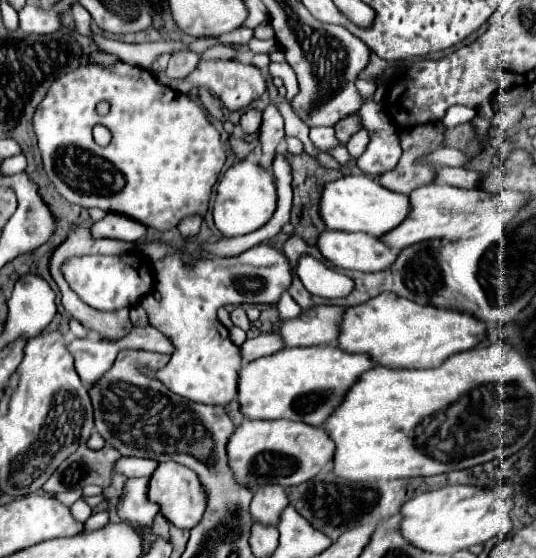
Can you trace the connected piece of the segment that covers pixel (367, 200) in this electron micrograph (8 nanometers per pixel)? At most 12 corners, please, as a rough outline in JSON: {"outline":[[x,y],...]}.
{"outline":[[342,176],[320,196],[328,230],[382,236],[408,196],[374,178]]}

